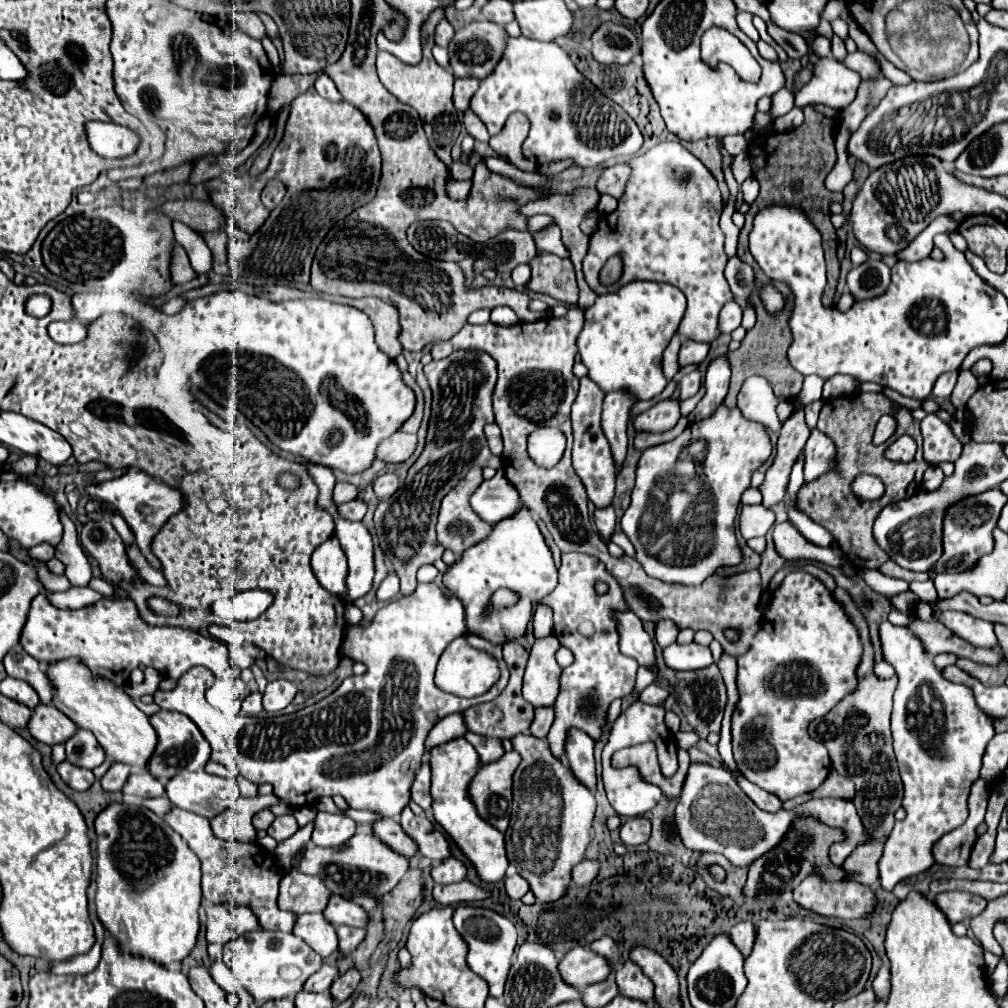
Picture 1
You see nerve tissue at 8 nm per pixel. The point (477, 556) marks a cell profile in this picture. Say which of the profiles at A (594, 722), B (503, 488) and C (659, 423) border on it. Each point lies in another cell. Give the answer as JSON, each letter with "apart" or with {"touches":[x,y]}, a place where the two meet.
{"A":{"touches":[554,588]},"B":{"touches":[509,515]},"C":"apart"}

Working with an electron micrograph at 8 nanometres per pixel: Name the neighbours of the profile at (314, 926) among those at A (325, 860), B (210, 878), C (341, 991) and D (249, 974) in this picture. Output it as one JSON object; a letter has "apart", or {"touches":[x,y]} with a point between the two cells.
{"A":"apart","B":{"touches":[293,925]},"C":"apart","D":{"touches":[307,944]}}

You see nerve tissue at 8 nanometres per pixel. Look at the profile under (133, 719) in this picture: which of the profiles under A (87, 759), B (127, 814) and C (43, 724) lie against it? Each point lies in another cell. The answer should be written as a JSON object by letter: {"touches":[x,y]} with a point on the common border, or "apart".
{"A":{"touches":[96,739]},"B":"apart","C":{"touches":[65,715]}}

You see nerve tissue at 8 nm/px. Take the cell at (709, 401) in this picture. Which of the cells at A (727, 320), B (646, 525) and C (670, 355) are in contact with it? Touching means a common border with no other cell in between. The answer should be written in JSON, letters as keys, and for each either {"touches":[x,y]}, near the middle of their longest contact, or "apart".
{"A":"apart","B":{"touches":[706,416]},"C":"apart"}

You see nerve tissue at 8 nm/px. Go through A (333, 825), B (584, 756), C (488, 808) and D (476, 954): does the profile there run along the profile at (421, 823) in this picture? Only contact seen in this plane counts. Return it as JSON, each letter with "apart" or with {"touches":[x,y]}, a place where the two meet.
{"A":"apart","B":"apart","C":"apart","D":"apart"}

